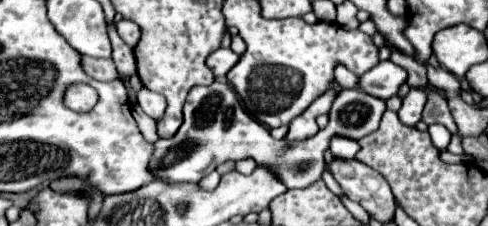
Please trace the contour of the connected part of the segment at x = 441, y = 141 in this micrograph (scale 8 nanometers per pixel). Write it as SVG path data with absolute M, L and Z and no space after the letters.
M432 124L432 126L428 128L428 132L430 132L430 136L432 136L434 146L436 146L440 152L444 152L444 150L448 148L448 144L450 144L450 132L448 132L444 126L440 126L440 124Z

